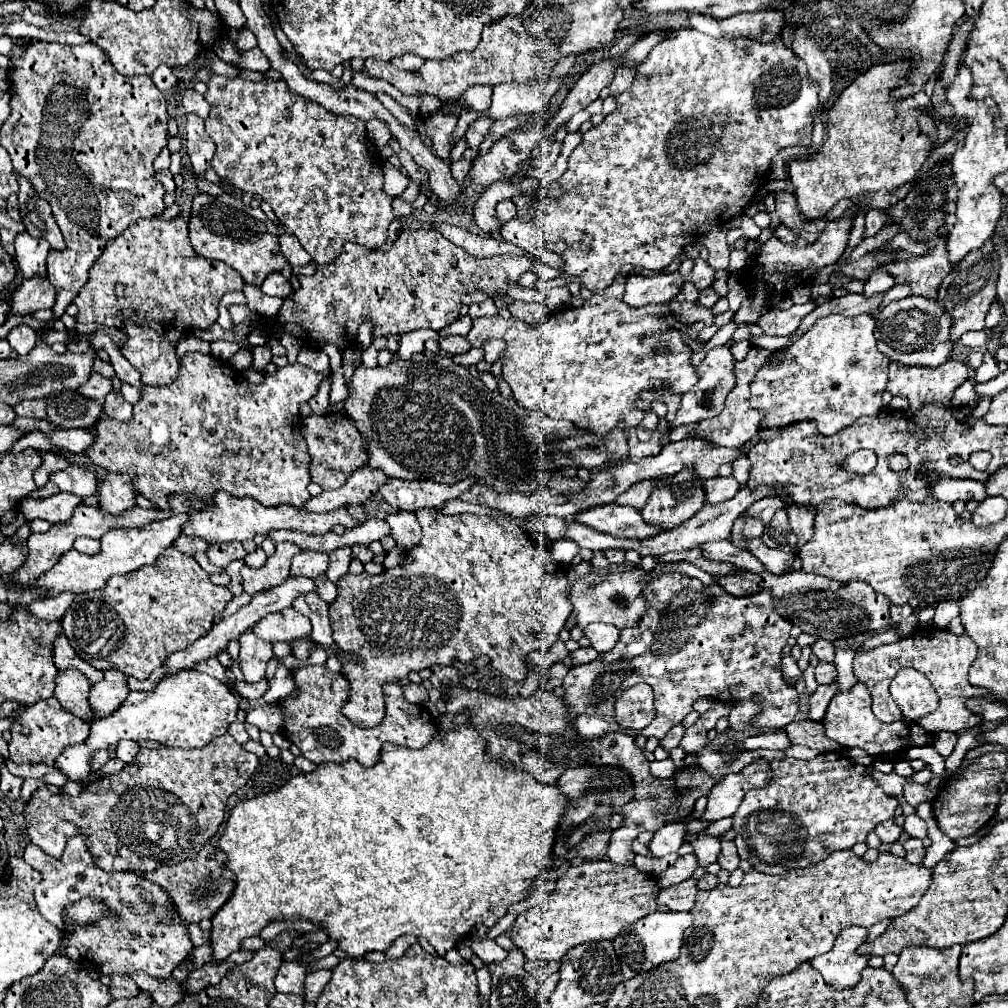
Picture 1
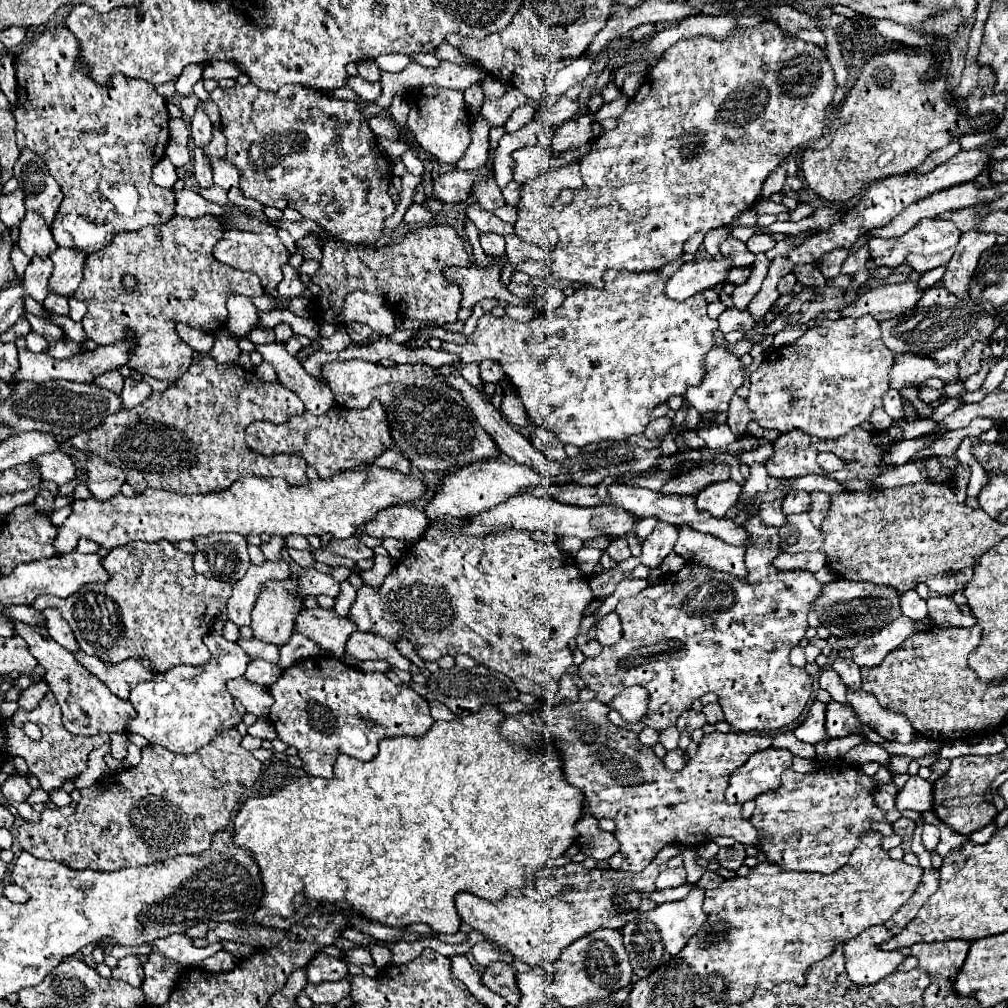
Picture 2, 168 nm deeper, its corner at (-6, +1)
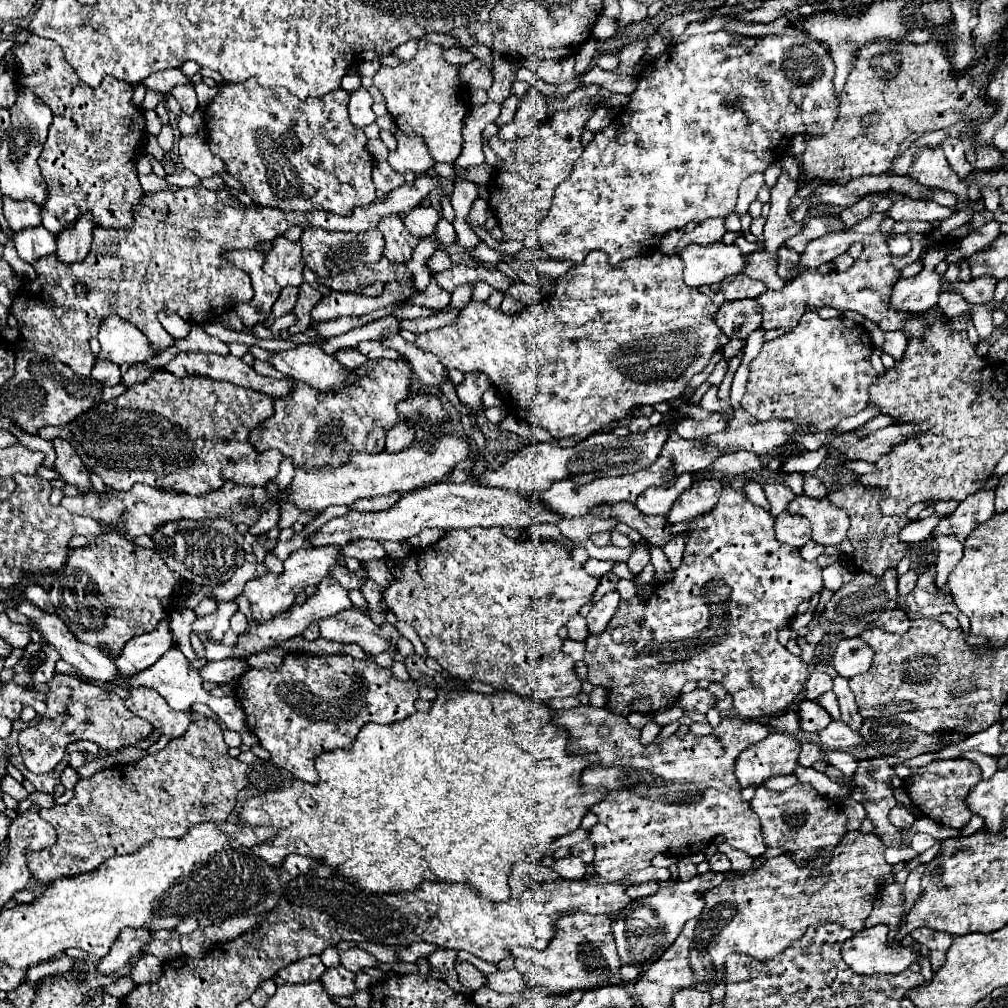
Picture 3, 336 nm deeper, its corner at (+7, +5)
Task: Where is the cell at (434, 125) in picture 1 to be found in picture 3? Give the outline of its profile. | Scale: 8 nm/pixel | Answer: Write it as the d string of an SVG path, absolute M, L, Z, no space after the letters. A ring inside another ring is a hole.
M430 43L420 45L414 59L400 63L398 67L384 67L374 75L374 85L386 97L386 107L394 117L396 127L408 137L420 137L434 161L454 163L462 151L460 129L470 103L462 95L462 89L466 87L458 81L458 69L458 65L452 65L442 57L440 45Z

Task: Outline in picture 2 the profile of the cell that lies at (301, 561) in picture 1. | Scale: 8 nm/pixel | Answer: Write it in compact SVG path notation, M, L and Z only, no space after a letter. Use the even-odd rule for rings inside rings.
M349 537L349 539L333 539L331 543L331 551L335 555L341 555L341 557L349 557L353 561L361 561L361 559L371 559L375 553L373 549L369 549L367 545L363 545L357 537Z

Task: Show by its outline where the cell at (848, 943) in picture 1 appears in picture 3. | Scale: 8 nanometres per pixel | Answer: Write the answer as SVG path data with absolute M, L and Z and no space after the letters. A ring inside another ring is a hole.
M874 925L862 929L842 945L842 959L858 975L900 973L916 961L910 947L888 947L888 927Z

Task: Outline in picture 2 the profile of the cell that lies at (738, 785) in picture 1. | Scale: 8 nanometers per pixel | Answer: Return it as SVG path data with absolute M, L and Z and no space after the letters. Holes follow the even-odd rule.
M765 749L755 753L745 765L729 777L725 799L729 803L745 803L761 793L779 787L779 777L793 765L793 753L787 749Z

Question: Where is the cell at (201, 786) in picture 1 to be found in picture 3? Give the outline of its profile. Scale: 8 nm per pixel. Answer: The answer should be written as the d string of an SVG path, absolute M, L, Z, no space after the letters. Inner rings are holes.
M210 717L198 719L188 727L182 737L178 737L178 741L170 741L164 749L152 755L144 755L136 763L110 767L98 771L88 779L80 779L80 783L76 783L74 787L74 797L70 803L40 809L40 817L56 829L58 839L54 845L42 851L28 851L26 859L30 863L30 871L38 883L46 885L46 881L54 881L58 877L92 871L110 857L130 855L146 847L156 837L178 839L184 837L186 831L196 823L226 821L226 817L236 805L238 791L246 785L246 769L246 763L228 755L228 745L222 737L222 727Z

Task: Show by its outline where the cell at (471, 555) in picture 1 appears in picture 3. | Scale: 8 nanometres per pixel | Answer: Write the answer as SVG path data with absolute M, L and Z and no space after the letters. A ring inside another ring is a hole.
M490 527L490 529L460 529L460 531L448 531L444 537L440 537L440 541L436 541L430 547L424 549L412 549L410 555L400 559L400 577L394 577L392 583L382 591L384 603L388 605L388 609L396 615L398 621L404 621L408 625L412 625L418 633L418 637L422 639L428 657L434 657L442 669L446 669L448 673L460 677L460 679L474 679L480 683L488 683L500 691L510 691L516 693L520 697L530 697L536 701L550 701L550 699L558 699L558 697L572 697L580 691L580 679L574 675L574 661L562 653L562 639L558 637L560 627L564 627L574 615L578 615L580 607L590 603L590 597L594 593L594 589L598 587L600 579L598 577L590 577L584 567L576 561L572 561L570 551L564 549L560 543L554 541L518 541L508 537L500 527Z

